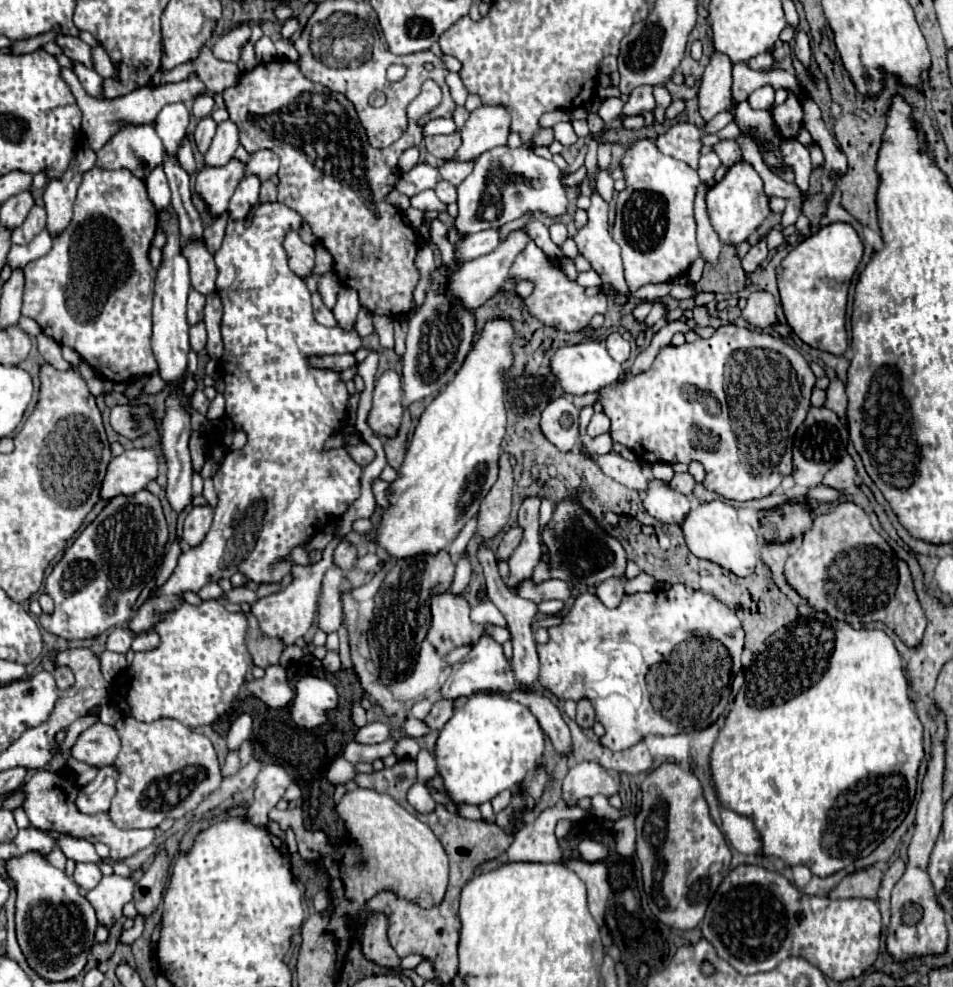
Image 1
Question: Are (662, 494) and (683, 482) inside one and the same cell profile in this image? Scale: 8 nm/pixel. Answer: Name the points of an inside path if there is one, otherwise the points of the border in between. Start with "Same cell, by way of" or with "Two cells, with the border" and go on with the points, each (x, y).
Two cells, with the border (668, 483), (668, 485), (672, 489), (675, 489), (677, 492), (683, 493), (686, 497), (689, 497), (689, 500), (691, 501), (691, 504), (693, 506)

